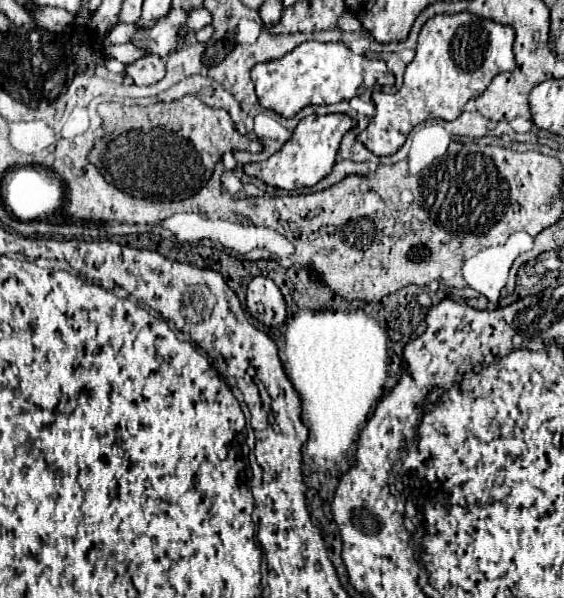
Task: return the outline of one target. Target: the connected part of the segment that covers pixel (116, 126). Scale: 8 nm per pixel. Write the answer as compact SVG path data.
M187 95L179 101L171 103L155 103L155 105L121 105L121 103L101 103L97 113L103 119L105 135L91 149L89 163L93 163L111 185L119 191L151 201L181 201L195 195L213 173L215 163L221 159L225 151L229 151L231 135L235 135L235 125L227 111L207 107L195 95Z

